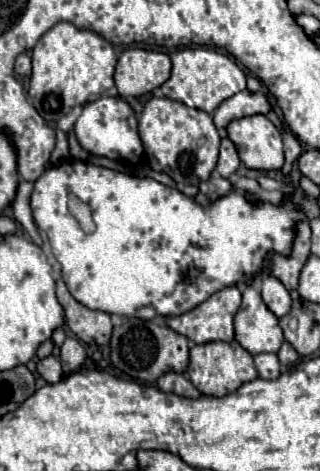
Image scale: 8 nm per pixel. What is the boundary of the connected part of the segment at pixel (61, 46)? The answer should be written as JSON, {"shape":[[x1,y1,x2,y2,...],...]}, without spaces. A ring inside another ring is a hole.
{"shape":[[58,22,50,28,32,50,32,76,28,96,38,114,56,124,72,108,82,106,92,96,100,96,114,88,116,52,110,42,90,30,78,30,70,22]]}

